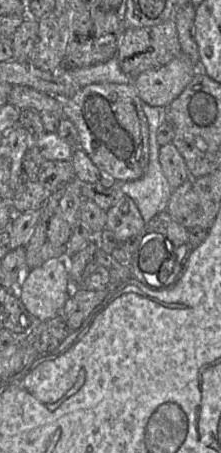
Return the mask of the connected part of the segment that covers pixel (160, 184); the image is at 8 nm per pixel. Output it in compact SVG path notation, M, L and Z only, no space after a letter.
M142 101L142 108L149 126L149 163L145 174L137 180L120 184L122 192L129 196L145 223L155 215L166 211L173 188L168 183L159 163L160 147L157 131L163 122L163 108L152 107Z

